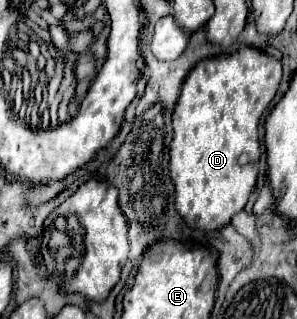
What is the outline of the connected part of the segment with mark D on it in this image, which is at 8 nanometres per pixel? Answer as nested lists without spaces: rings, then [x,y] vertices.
[[[240,46],[240,50],[228,56],[200,60],[188,74],[172,114],[174,136],[170,144],[170,174],[176,188],[176,210],[190,228],[218,230],[246,206],[256,184],[256,164],[260,160],[258,122],[276,96],[280,78],[280,62],[252,46]]]

